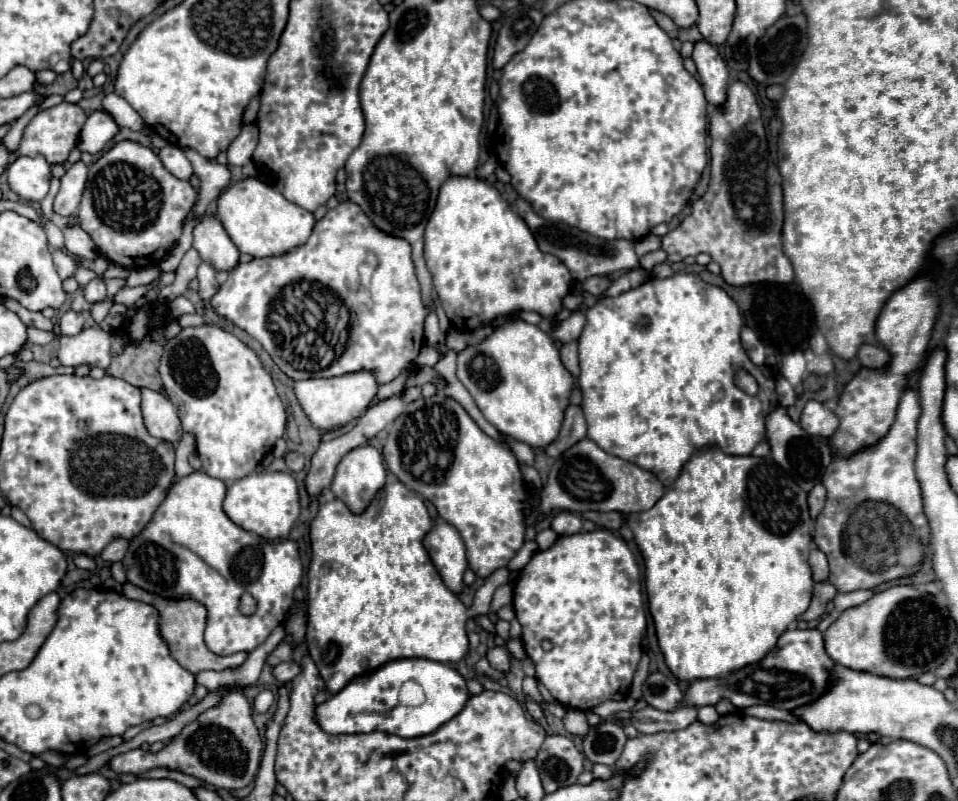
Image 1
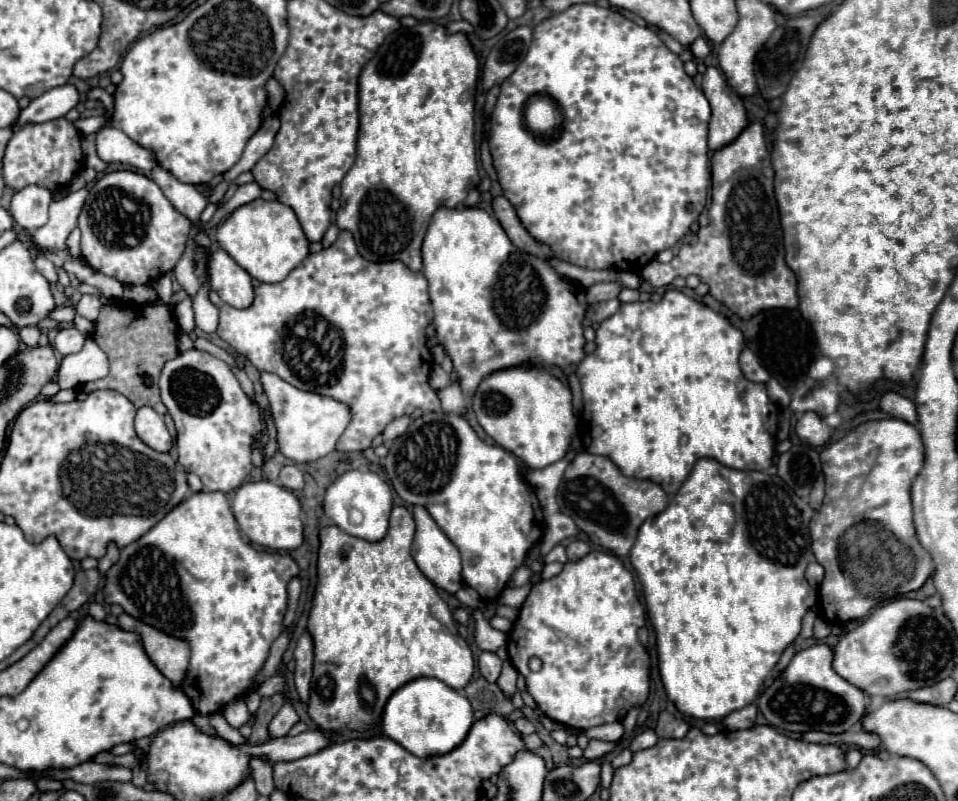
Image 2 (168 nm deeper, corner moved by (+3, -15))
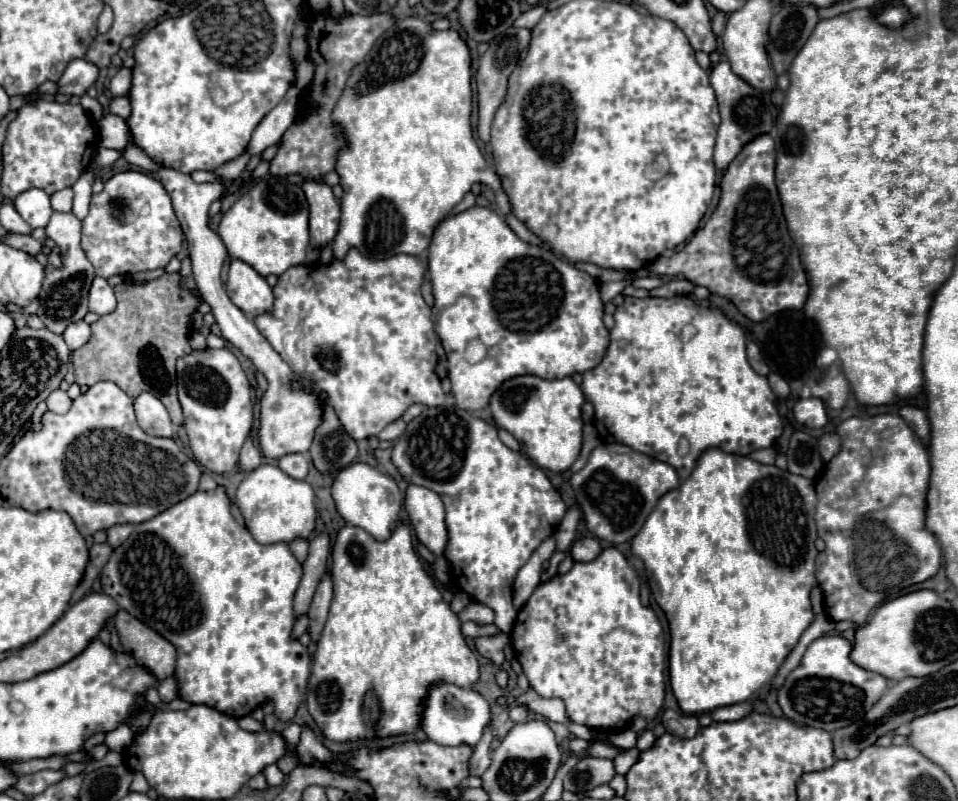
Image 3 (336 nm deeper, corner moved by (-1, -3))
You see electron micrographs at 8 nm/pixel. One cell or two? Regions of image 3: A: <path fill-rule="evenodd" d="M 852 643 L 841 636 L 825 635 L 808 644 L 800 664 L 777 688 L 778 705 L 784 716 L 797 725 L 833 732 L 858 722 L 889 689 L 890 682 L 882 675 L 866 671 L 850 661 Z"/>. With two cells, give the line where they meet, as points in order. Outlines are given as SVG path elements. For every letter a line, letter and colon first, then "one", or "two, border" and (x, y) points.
A: one

